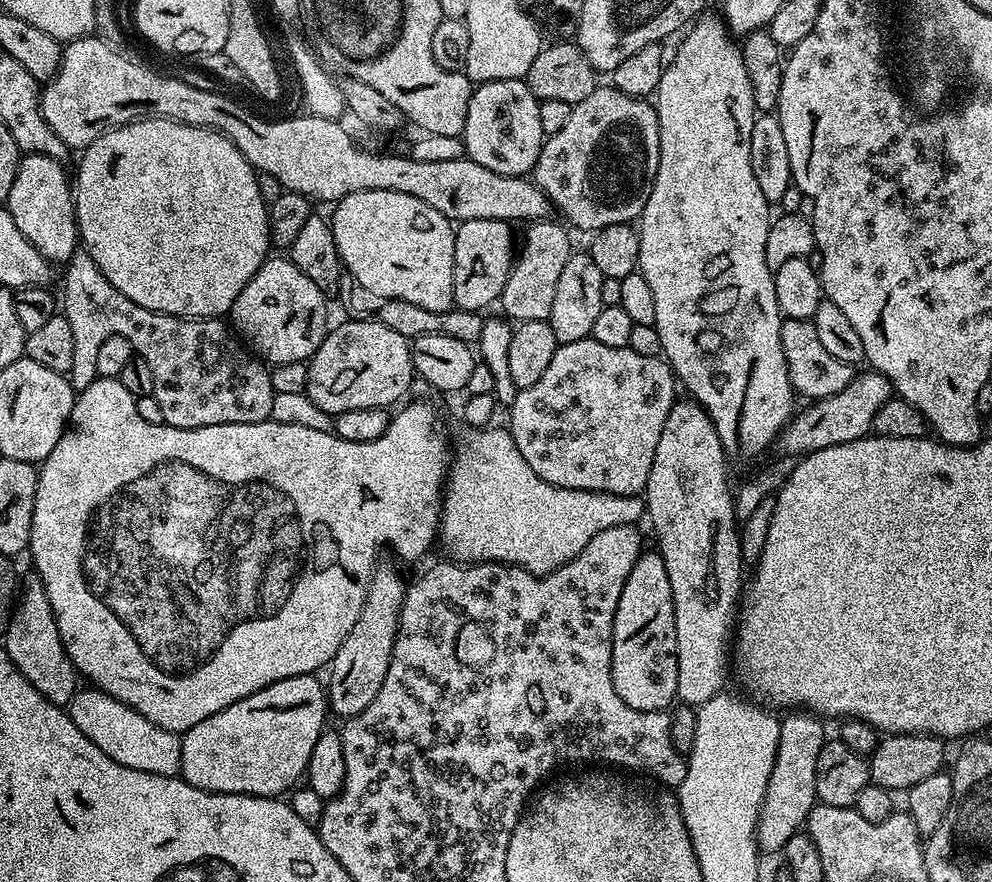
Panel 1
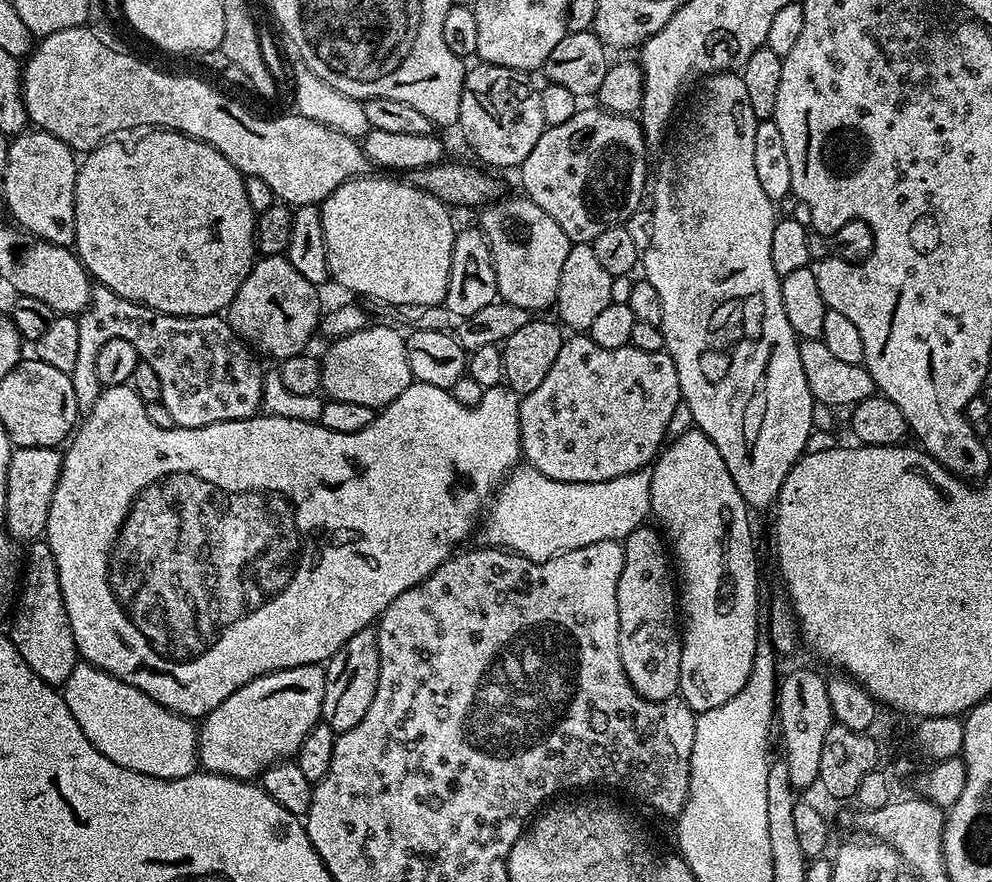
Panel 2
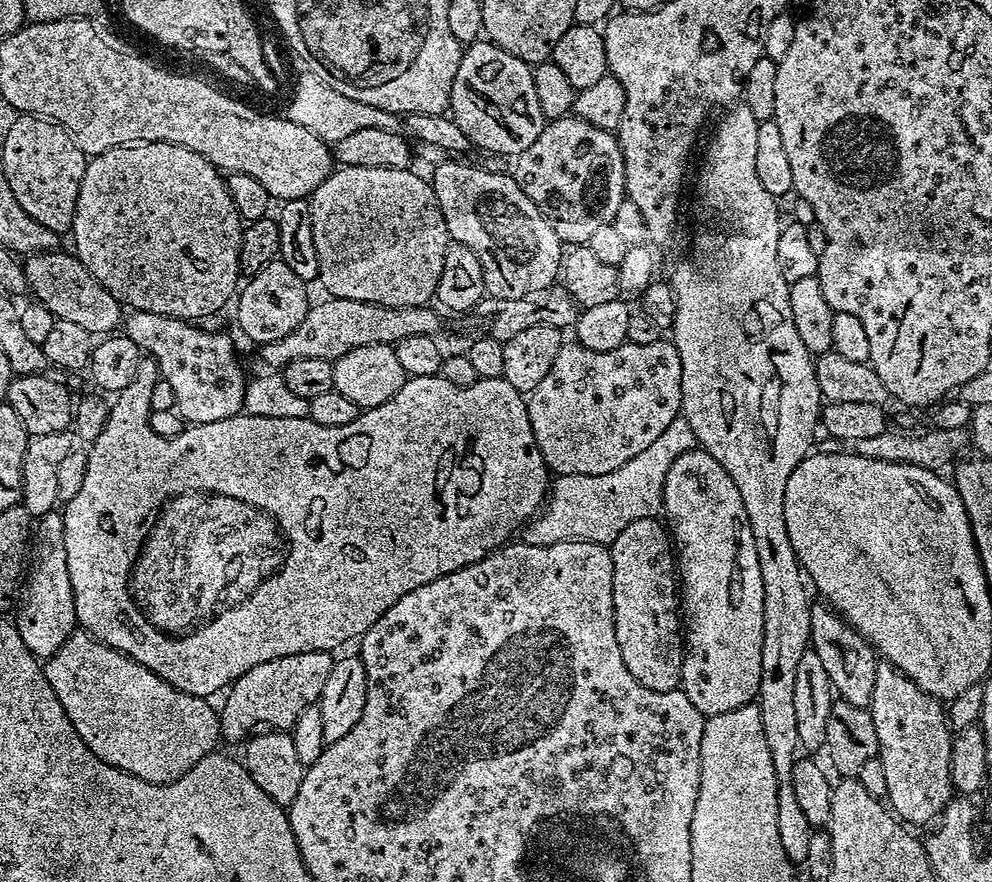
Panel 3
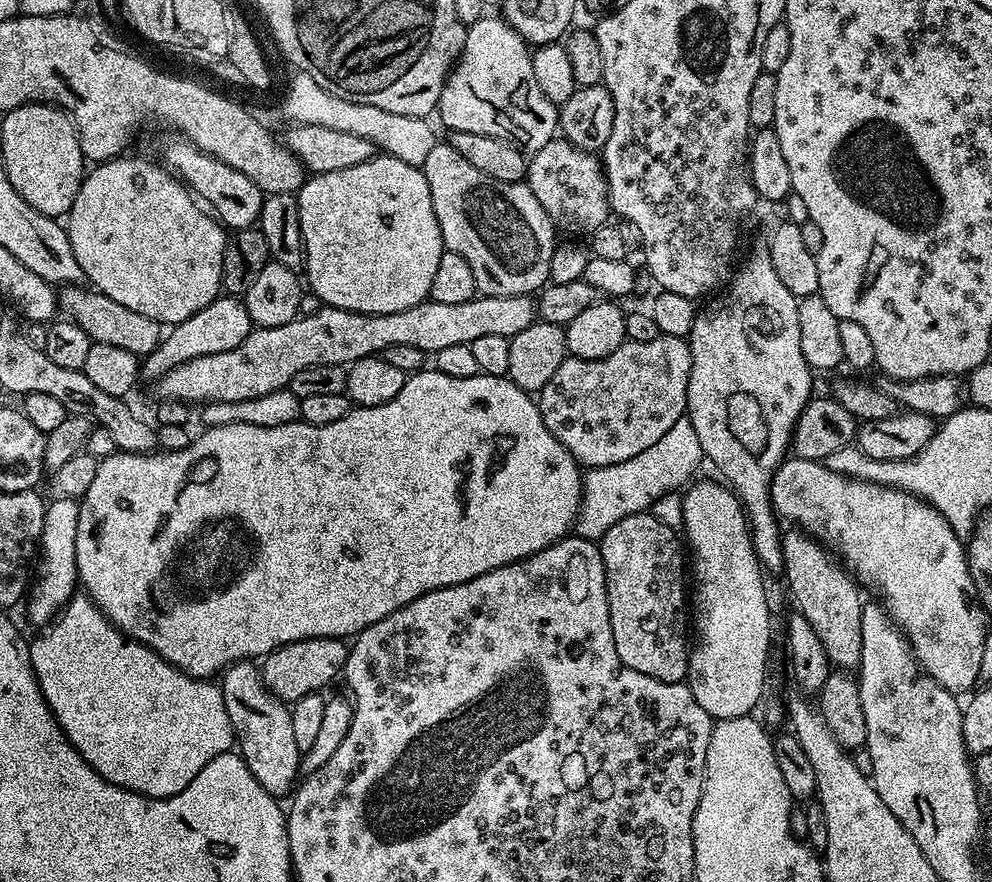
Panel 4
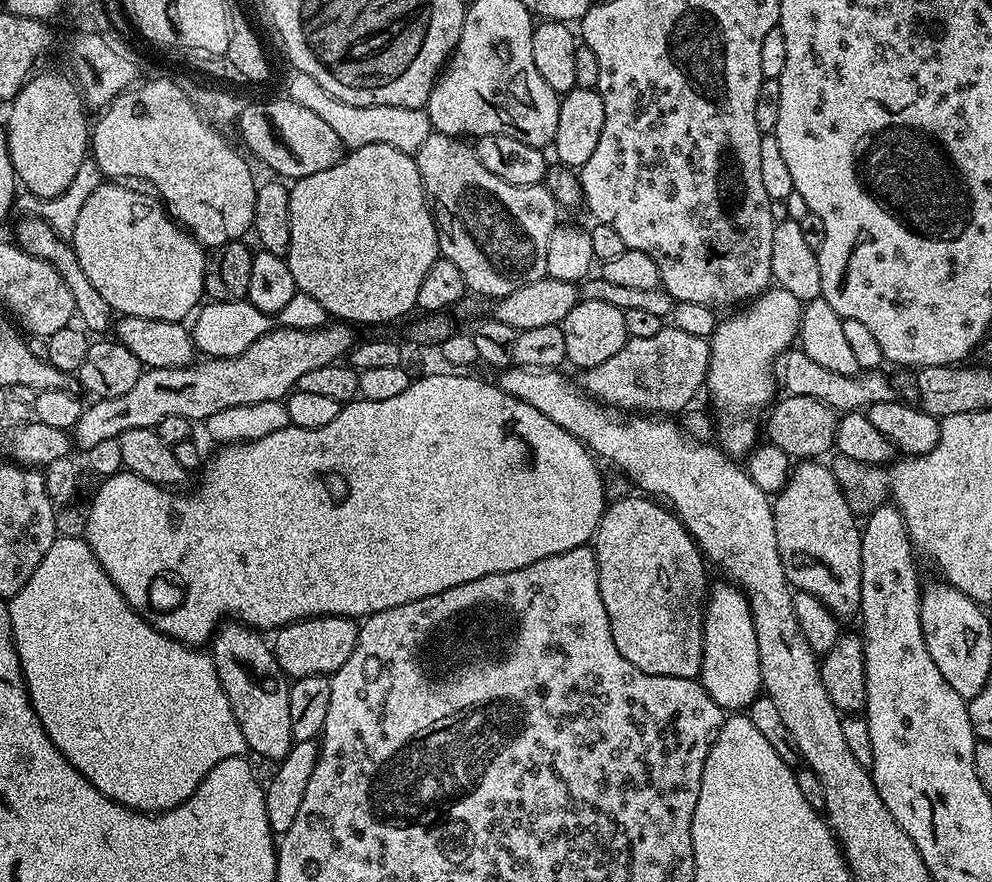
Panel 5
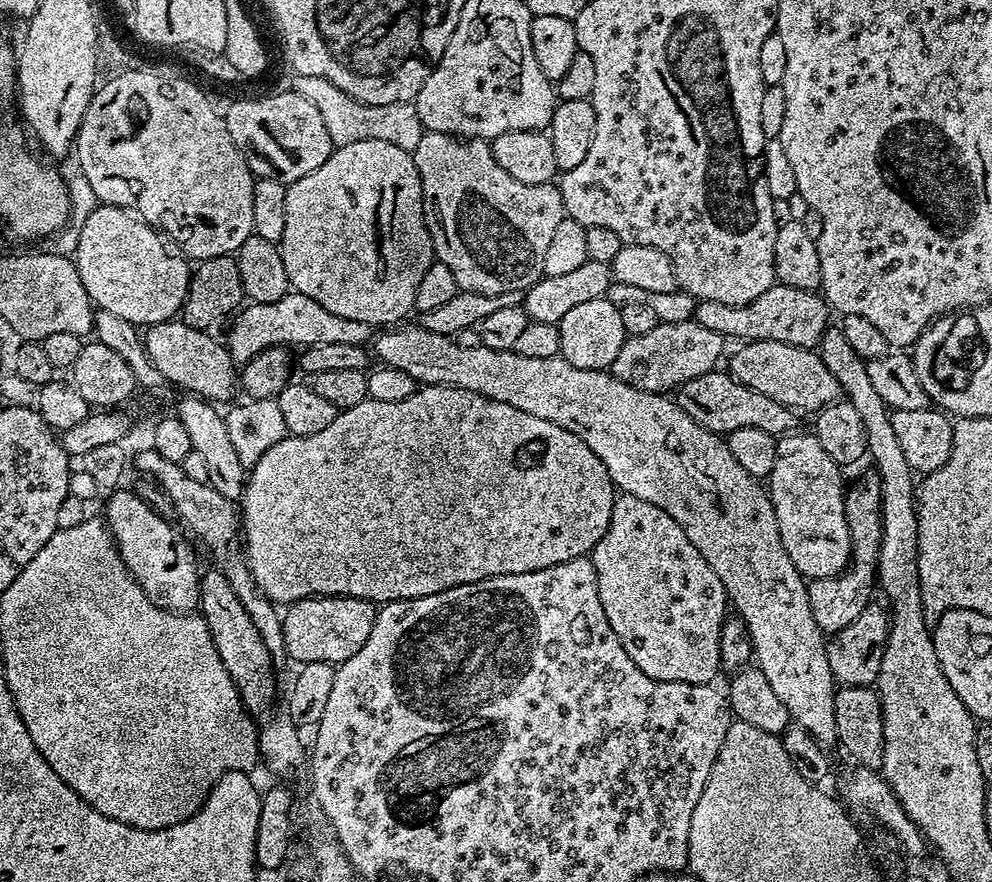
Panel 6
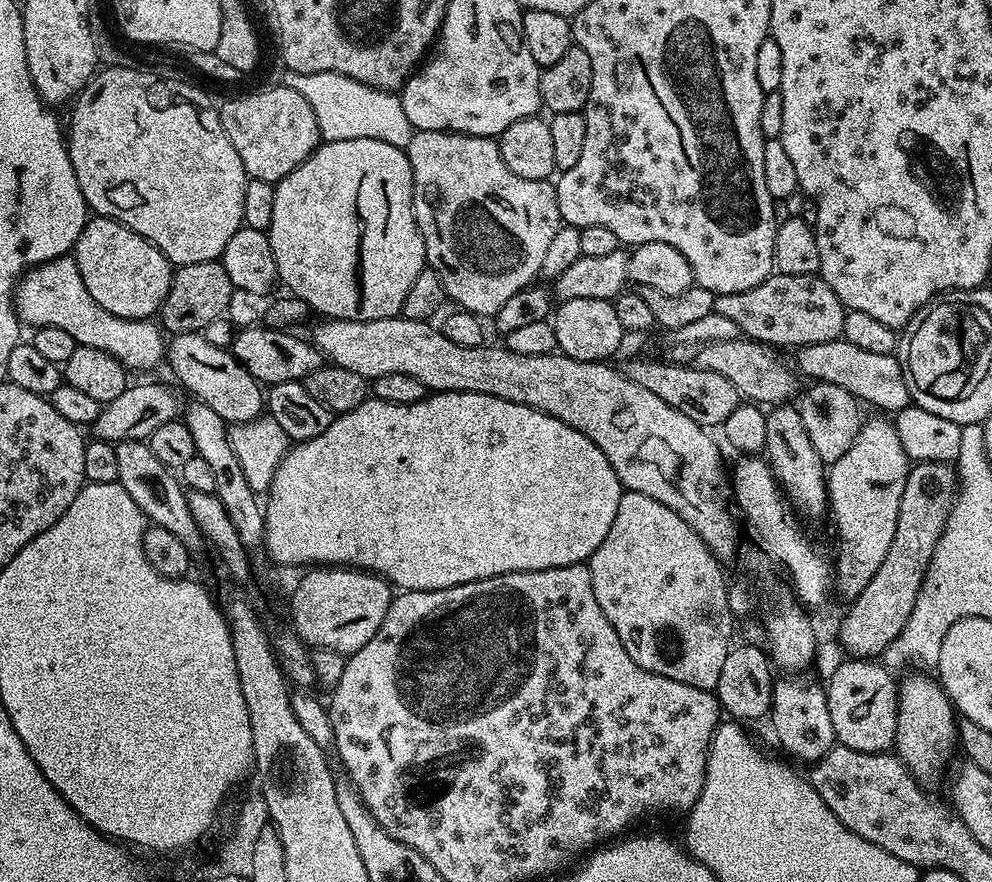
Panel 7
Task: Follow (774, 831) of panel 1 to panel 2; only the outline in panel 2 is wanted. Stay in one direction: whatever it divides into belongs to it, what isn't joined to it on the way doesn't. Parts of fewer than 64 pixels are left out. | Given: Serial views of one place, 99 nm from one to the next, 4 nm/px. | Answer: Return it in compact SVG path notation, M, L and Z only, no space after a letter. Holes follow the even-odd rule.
M796 668L778 684L776 716L778 736L784 739L782 759L788 764L793 789L808 788L820 779L822 766L822 742L826 742L826 730L834 723L830 698L827 697L828 681L812 668Z

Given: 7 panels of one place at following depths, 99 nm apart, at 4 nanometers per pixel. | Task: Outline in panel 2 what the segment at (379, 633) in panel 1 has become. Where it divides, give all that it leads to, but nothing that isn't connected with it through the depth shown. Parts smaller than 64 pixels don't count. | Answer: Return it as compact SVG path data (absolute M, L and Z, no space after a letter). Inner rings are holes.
M366 627L353 638L347 639L325 665L326 690L323 691L321 721L330 726L332 732L342 733L353 729L366 714L377 690L378 648L375 629Z

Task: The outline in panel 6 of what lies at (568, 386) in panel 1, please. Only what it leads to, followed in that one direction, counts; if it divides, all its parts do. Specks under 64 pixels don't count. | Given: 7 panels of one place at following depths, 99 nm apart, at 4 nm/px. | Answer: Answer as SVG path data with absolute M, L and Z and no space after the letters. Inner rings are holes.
M694 318L669 324L657 322L650 331L625 339L610 371L613 376L638 390L668 394L690 378L713 371L717 367L716 359L725 355L724 343L724 336L700 325Z

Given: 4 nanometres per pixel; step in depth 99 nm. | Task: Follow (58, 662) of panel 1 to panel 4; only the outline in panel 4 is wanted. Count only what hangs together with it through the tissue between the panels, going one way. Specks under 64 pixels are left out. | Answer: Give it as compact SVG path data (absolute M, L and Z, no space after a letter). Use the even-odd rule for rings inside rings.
M63 496L55 497L55 499L45 505L40 547L34 566L34 579L29 585L24 604L29 620L38 626L37 628L47 627L59 615L64 605L75 595L79 583L77 574L79 501Z

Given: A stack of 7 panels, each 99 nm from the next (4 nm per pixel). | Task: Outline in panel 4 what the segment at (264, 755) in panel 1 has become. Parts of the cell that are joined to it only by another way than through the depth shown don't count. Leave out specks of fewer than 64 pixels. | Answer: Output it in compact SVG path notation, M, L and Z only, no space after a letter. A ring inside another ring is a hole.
M335 636L326 638L310 638L287 644L269 652L262 660L262 675L264 685L285 702L295 702L309 696L311 692L320 692L331 682L337 679L338 673L348 660L349 645L343 639Z

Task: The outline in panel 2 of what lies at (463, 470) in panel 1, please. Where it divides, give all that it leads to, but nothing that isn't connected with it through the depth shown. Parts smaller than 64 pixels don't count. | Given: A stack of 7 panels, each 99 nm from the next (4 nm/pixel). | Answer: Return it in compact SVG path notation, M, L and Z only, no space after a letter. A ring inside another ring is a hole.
M517 466L500 481L491 497L478 536L480 532L487 547L506 548L539 561L590 546L596 540L622 542L649 519L651 481L651 471L641 470L606 482L558 482L531 466Z

